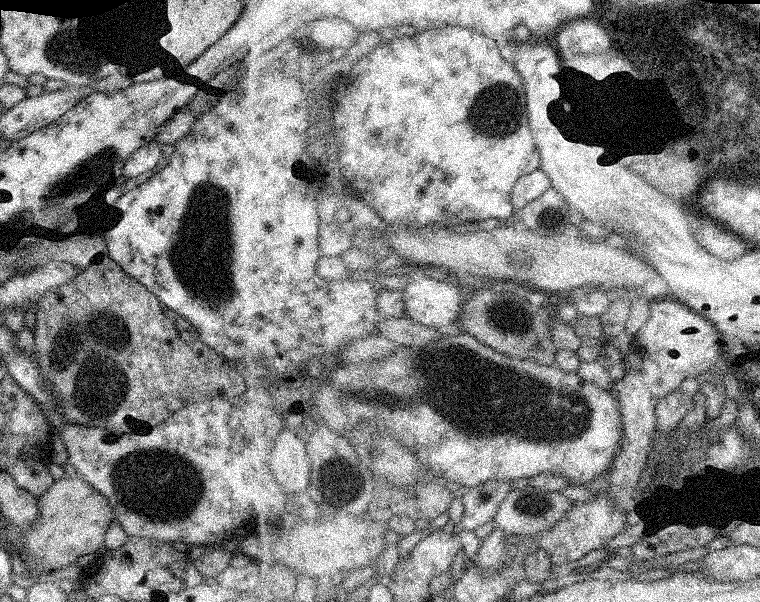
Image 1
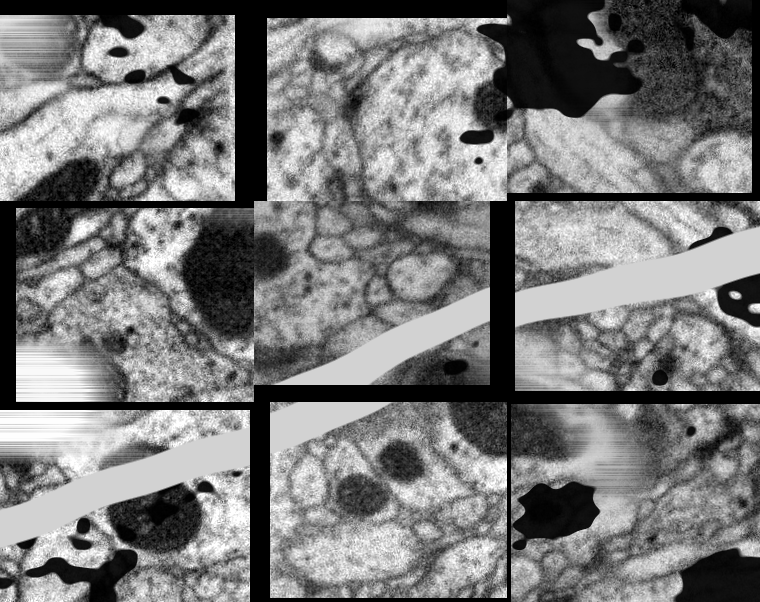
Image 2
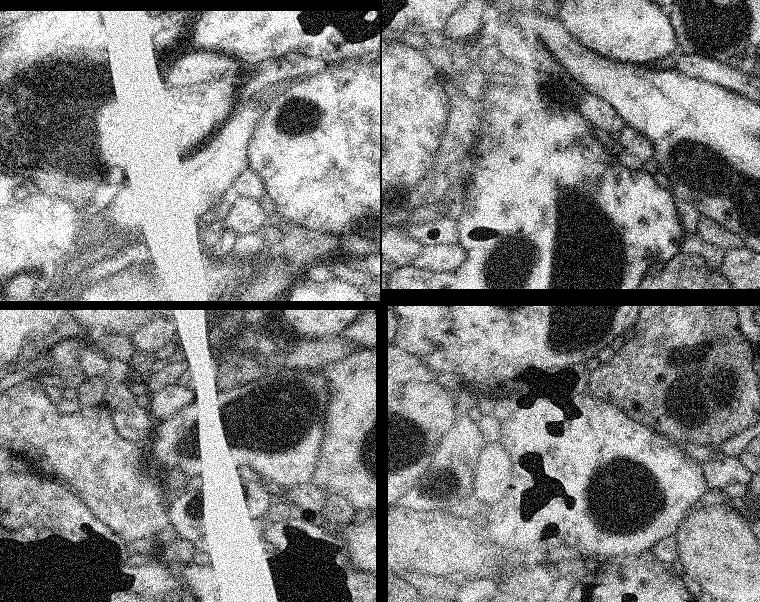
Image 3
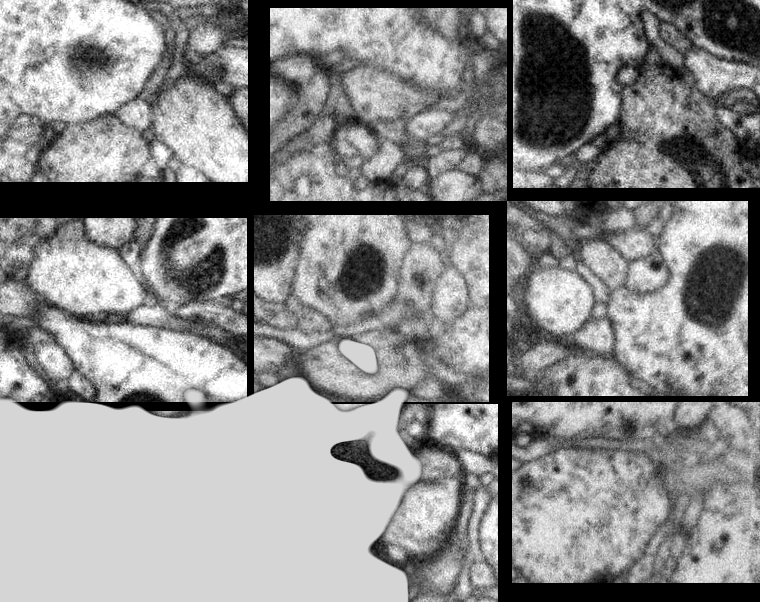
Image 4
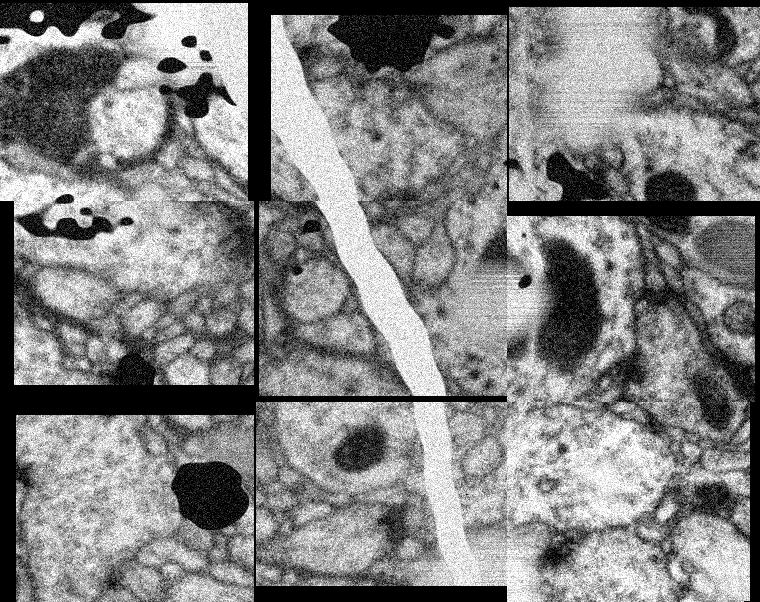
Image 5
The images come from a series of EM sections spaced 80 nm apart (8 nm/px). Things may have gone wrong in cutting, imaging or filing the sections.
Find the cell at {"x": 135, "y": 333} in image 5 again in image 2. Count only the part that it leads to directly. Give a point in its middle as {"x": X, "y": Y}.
{"x": 605, "y": 316}

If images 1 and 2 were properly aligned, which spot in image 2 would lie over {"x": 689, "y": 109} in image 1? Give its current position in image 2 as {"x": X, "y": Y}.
{"x": 685, "y": 86}

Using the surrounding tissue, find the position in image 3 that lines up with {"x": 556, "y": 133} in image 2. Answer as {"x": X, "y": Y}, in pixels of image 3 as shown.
{"x": 214, "y": 170}

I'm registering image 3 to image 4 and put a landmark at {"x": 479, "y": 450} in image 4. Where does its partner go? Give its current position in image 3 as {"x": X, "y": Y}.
{"x": 258, "y": 57}

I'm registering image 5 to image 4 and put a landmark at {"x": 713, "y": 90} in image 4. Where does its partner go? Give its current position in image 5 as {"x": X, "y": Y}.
{"x": 721, "y": 313}

